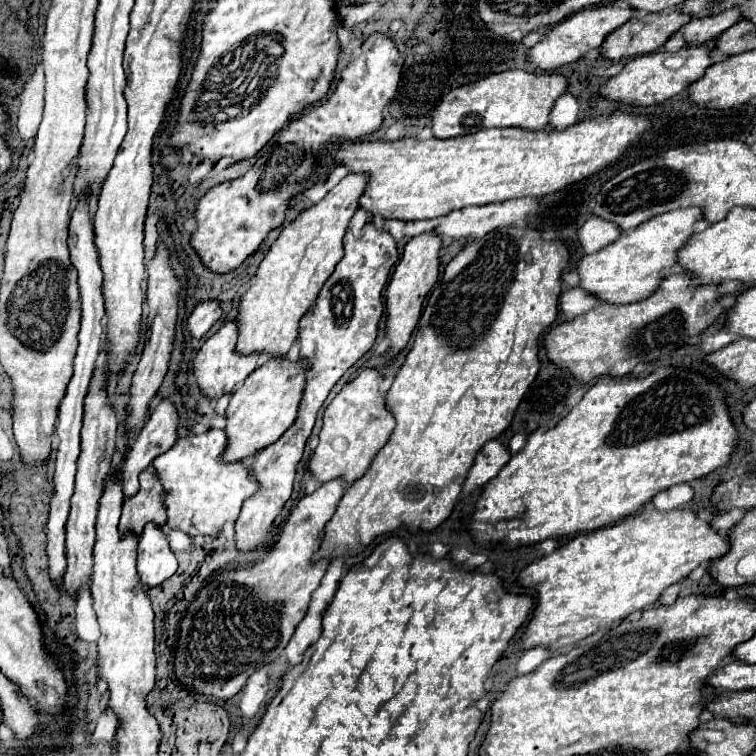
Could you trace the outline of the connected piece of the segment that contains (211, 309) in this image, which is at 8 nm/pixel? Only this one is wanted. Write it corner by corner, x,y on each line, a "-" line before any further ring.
204,301
204,303
198,303
194,307
194,311
190,313
186,325
188,325
188,331
190,331
190,337
192,339
200,339
222,315
222,309
220,309
220,303
218,301

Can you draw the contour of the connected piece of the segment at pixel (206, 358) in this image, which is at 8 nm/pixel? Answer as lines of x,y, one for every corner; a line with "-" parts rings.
236,321
224,323
210,339
206,339
194,359
194,377
198,389
208,399
232,393
234,387
242,383
262,363
262,357
240,357
238,353
232,353
232,345
236,345

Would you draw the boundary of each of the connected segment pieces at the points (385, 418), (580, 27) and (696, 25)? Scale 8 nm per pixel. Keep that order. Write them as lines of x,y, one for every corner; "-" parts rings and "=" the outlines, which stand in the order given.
364,369
358,379
348,383
326,407
322,417
324,423
318,435
318,447
314,449
308,463
308,471
320,485
332,479
342,479
346,485
352,485
368,471
380,447
386,445
394,429
394,421
388,409
384,409
384,397
378,387
378,377
380,373
376,369
=
620,5
588,7
584,11
578,11
572,17
568,17
566,21
554,25
540,43
536,43
534,47
530,47
524,53
524,57
532,67
536,67
540,71
552,71
552,69
558,69
558,67
566,65
566,63
574,63
576,59
580,59
590,49
600,47
602,41
606,39
606,35
612,33
614,29
618,29
620,25
624,25
632,17
632,13
634,13
634,9
620,7
=
728,9
728,13
720,13
716,17
704,17
700,21
686,23
678,31
678,35
682,35
688,45
704,45
704,43
716,39
728,27
732,27
738,19
740,19
740,11
738,9

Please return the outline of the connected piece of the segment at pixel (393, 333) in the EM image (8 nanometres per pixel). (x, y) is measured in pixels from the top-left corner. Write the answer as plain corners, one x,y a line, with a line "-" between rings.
422,233
414,239
408,241
402,261
396,265
394,275
386,287
384,299
386,299
386,337
390,339
388,351
386,351
386,359
394,359
410,341
412,331
418,325
420,313
422,313
422,303
426,299
426,295
432,291
434,283
438,281
438,269
440,269
440,261
438,261
438,251
440,251
440,239
436,233

